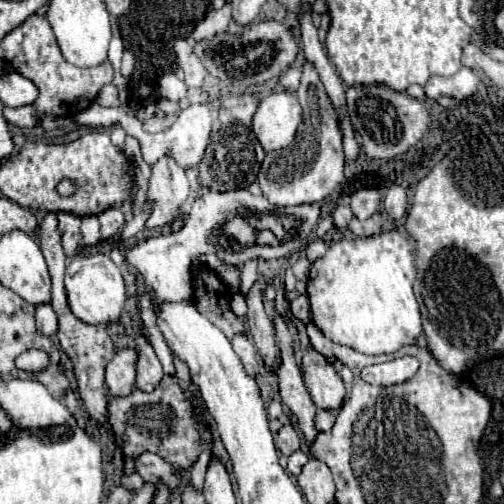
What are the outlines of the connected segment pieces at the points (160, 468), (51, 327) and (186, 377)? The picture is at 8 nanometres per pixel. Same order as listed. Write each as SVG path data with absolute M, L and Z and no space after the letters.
M143 453L135 459L135 473L139 473L143 481L151 481L151 483L157 483L159 479L163 479L171 489L179 487L181 483L181 477L171 471L169 463L165 463L159 455L153 455L153 453Z
M49 303L37 305L35 321L37 321L37 331L43 335L53 335L57 331L57 315Z
M173 353L173 365L175 365L175 375L179 377L181 387L187 387L189 381L191 381L191 375L189 375L189 367L187 367L187 363L181 361L181 359Z

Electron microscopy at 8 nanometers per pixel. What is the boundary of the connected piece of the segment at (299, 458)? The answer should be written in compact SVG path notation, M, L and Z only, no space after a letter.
M299 449L299 451L295 451L291 457L289 457L289 465L287 465L287 473L289 475L299 475L301 473L301 469L303 469L303 465L307 463L307 453L303 451L303 449Z

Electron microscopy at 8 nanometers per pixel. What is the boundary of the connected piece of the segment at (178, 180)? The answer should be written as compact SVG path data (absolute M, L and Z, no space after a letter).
M171 155L161 157L151 167L147 199L155 201L147 227L159 227L175 221L181 205L189 197L189 181L185 169Z

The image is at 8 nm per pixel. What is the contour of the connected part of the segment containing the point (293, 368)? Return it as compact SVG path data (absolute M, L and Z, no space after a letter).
M277 319L277 341L279 341L279 349L281 349L281 365L279 365L279 393L285 401L285 405L293 411L293 415L297 417L297 425L305 435L305 441L311 443L317 435L315 425L313 425L313 417L317 407L313 405L305 385L303 385L303 377L301 371L295 363L293 357L293 341L291 341L291 331L287 329L287 325L283 323L283 319Z

